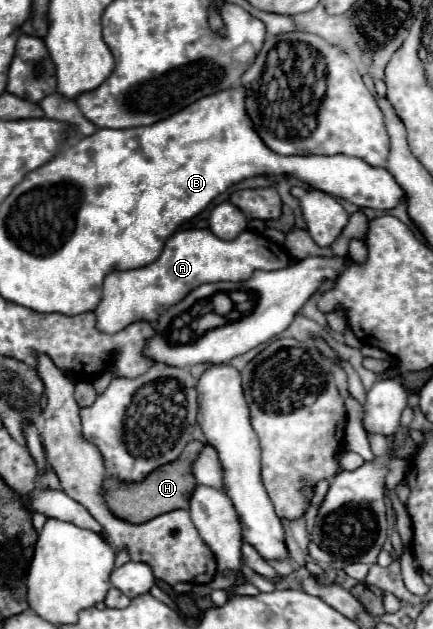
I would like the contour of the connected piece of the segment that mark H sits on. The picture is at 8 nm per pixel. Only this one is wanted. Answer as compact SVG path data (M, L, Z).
M192 440L182 456L170 464L164 464L162 468L156 468L154 472L150 472L150 476L146 476L142 482L120 482L116 478L106 478L104 480L104 500L108 504L108 508L114 512L114 516L132 522L132 524L142 524L146 520L152 520L154 516L160 516L164 512L172 512L178 508L188 510L190 504L190 496L196 488L196 480L194 474L190 472L194 460L198 458L198 452L202 452L204 444L198 440Z

